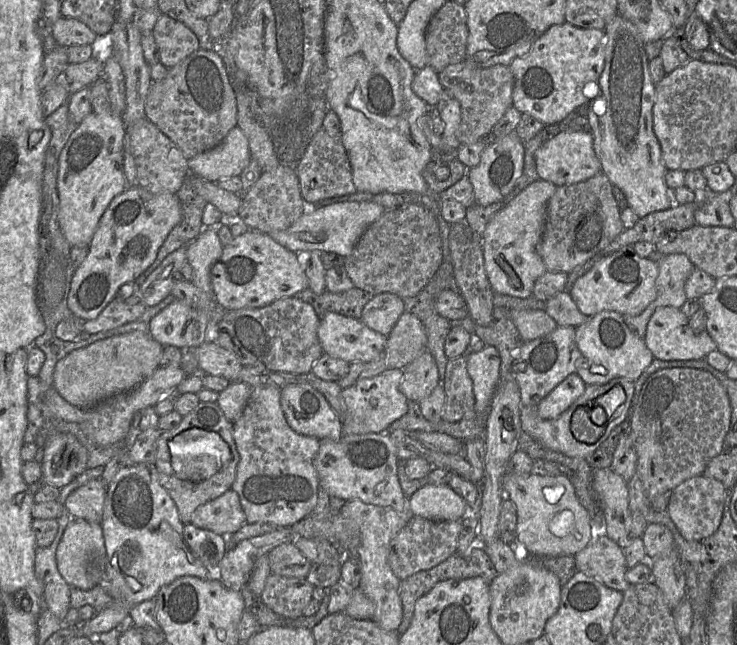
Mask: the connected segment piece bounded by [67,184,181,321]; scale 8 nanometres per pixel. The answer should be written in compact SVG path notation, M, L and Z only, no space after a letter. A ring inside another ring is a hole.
M138 184L127 186L103 213L88 254L73 274L67 301L72 314L86 321L95 319L120 286L135 281L154 262L159 248L180 220L181 205L176 194L154 194Z

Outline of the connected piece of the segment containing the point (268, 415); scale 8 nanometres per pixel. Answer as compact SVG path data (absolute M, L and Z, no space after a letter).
M274 386L252 388L244 409L232 423L239 462L231 489L239 496L246 523L290 527L312 515L316 506L319 479L314 458L319 440L291 429L281 407L280 390Z

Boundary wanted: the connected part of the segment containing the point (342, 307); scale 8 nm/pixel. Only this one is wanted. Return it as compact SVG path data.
M308 287L298 292L295 297L310 304L320 319L329 312L336 312L360 320L364 306L374 296L358 288L342 293L326 290L321 294L316 294Z

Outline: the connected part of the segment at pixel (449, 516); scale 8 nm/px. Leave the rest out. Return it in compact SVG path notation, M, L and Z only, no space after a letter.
M426 484L409 500L409 510L414 516L436 521L462 520L470 508L462 497L448 485Z

